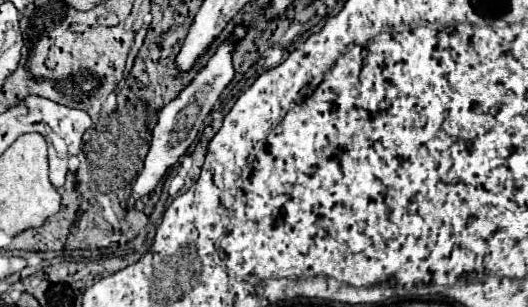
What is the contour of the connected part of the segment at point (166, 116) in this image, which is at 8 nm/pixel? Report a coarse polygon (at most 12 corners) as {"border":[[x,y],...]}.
{"border":[[240,23],[170,101],[152,131],[128,207],[186,153],[234,79]]}

